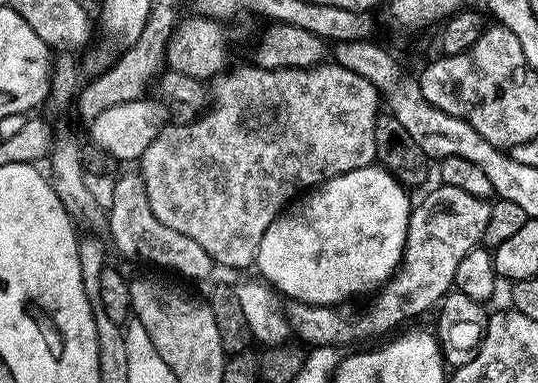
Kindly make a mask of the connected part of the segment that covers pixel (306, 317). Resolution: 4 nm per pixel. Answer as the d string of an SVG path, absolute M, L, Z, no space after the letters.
M439 184L437 188L411 208L402 263L359 313L349 313L346 307L309 305L293 299L285 302L290 332L303 346L354 347L357 341L393 334L401 321L410 321L430 308L433 310L454 289L460 259L464 259L468 251L479 248L484 227L488 227L491 202L484 197L468 195L468 191L460 191L460 187Z

